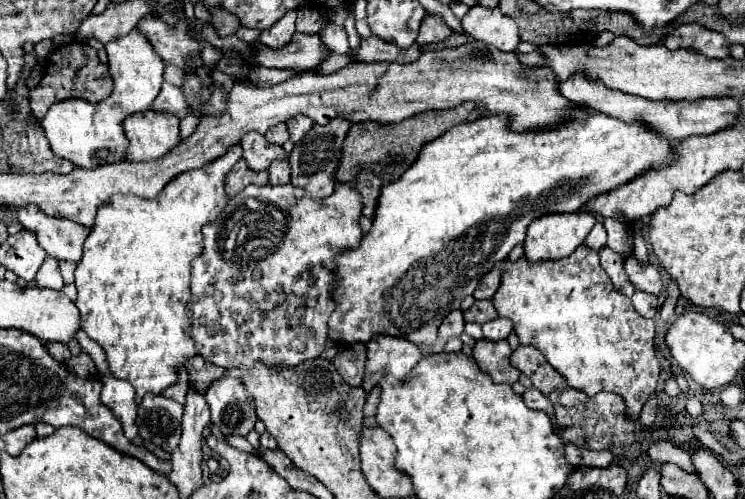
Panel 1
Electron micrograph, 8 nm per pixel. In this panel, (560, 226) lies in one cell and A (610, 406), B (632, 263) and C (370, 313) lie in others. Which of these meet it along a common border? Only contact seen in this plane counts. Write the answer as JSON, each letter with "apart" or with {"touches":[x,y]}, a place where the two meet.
{"A":"apart","B":"apart","C":{"touches":[548,213]}}

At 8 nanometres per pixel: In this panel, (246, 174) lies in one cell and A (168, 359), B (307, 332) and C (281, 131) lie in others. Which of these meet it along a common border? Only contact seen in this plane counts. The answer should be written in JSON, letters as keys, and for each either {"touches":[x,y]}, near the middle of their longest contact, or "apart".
{"A":{"touches":[227,174]},"B":{"touches":[247,186]},"C":"apart"}

